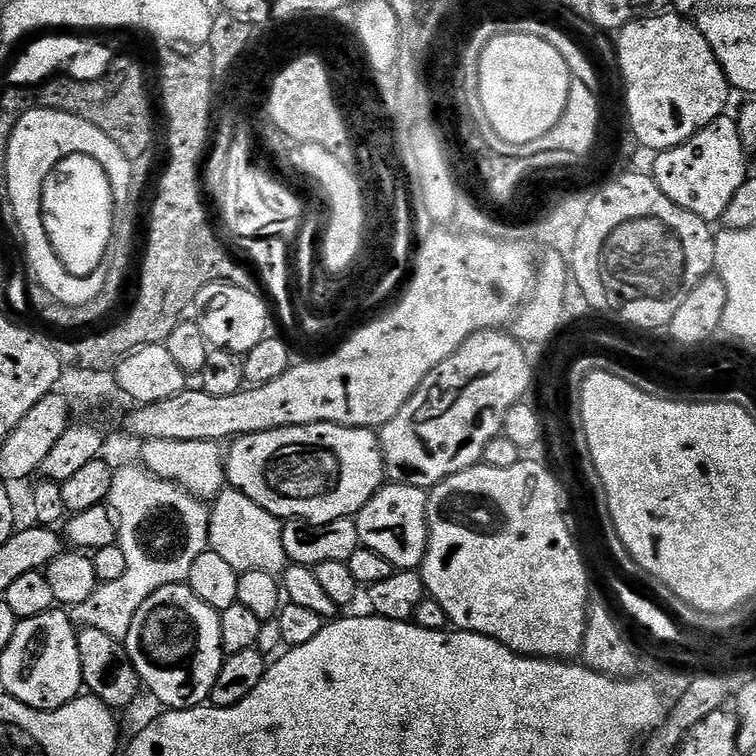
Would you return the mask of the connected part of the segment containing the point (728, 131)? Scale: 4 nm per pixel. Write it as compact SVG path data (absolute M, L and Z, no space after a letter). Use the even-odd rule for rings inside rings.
M725 114L695 132L677 148L668 148L659 153L652 164L650 175L662 194L670 198L670 202L682 206L682 210L690 210L690 214L698 214L698 218L720 222L724 219L730 198L734 198L738 186L742 186L749 175L748 157L749 153L739 136L737 121Z

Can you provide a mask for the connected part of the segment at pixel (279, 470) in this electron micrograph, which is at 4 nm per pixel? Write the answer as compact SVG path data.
M303 424L302 426L286 426L285 428L275 428L265 432L255 432L252 436L237 436L231 441L226 452L226 480L231 487L241 491L242 494L252 499L254 503L269 511L280 521L305 520L311 524L325 524L334 522L338 518L352 518L356 513L370 502L370 498L385 483L386 473L384 471L384 455L380 452L380 437L371 428L351 428L341 424Z

